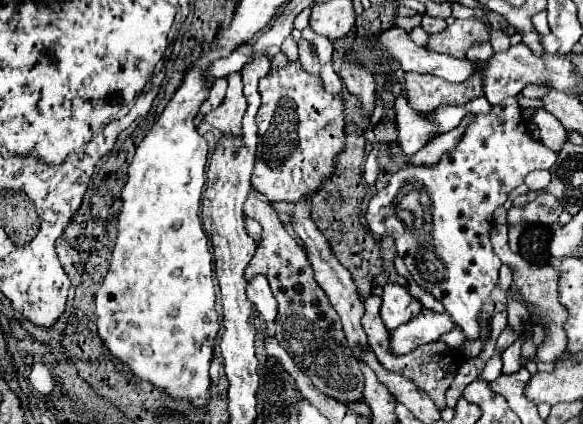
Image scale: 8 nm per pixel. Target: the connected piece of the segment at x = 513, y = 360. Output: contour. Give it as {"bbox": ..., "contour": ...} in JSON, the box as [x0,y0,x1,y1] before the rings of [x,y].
{"bbox":[502,338,522,374],"contour":[[[522,338],[516,340],[512,346],[508,346],[508,350],[502,354],[502,362],[506,374],[518,372],[522,368]]]}

